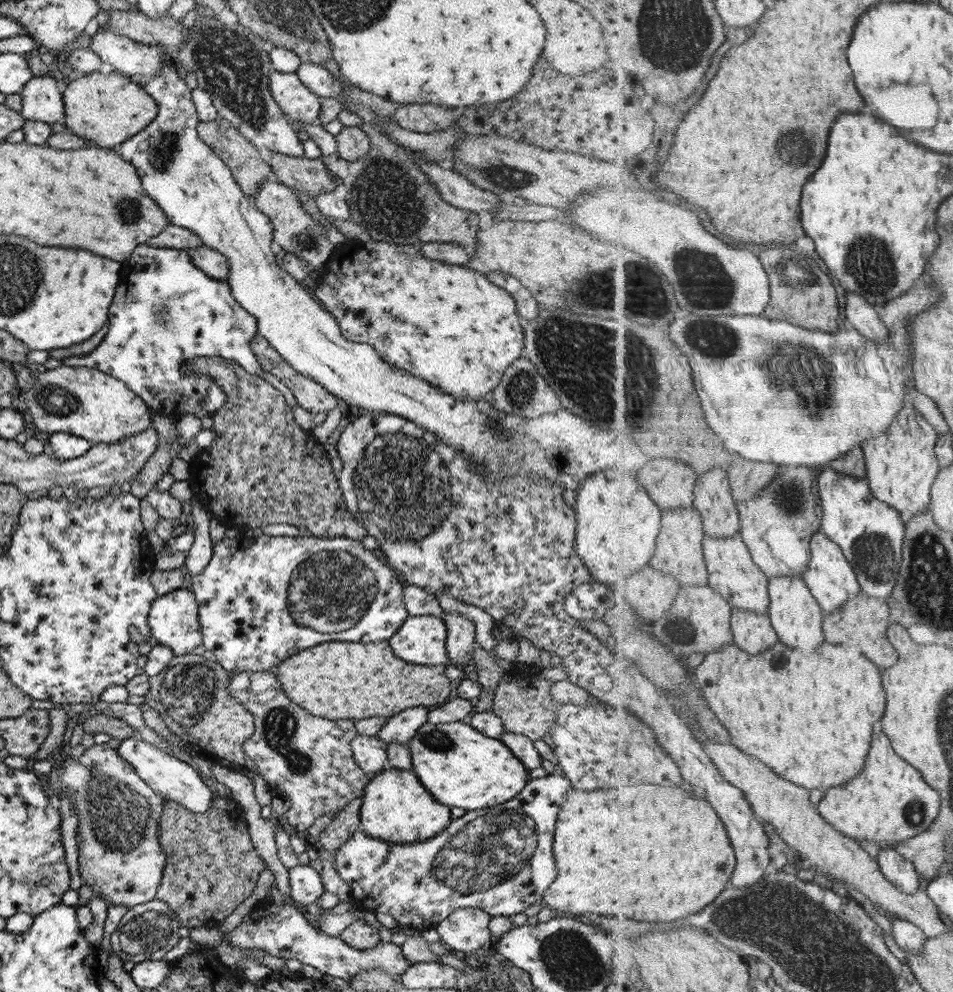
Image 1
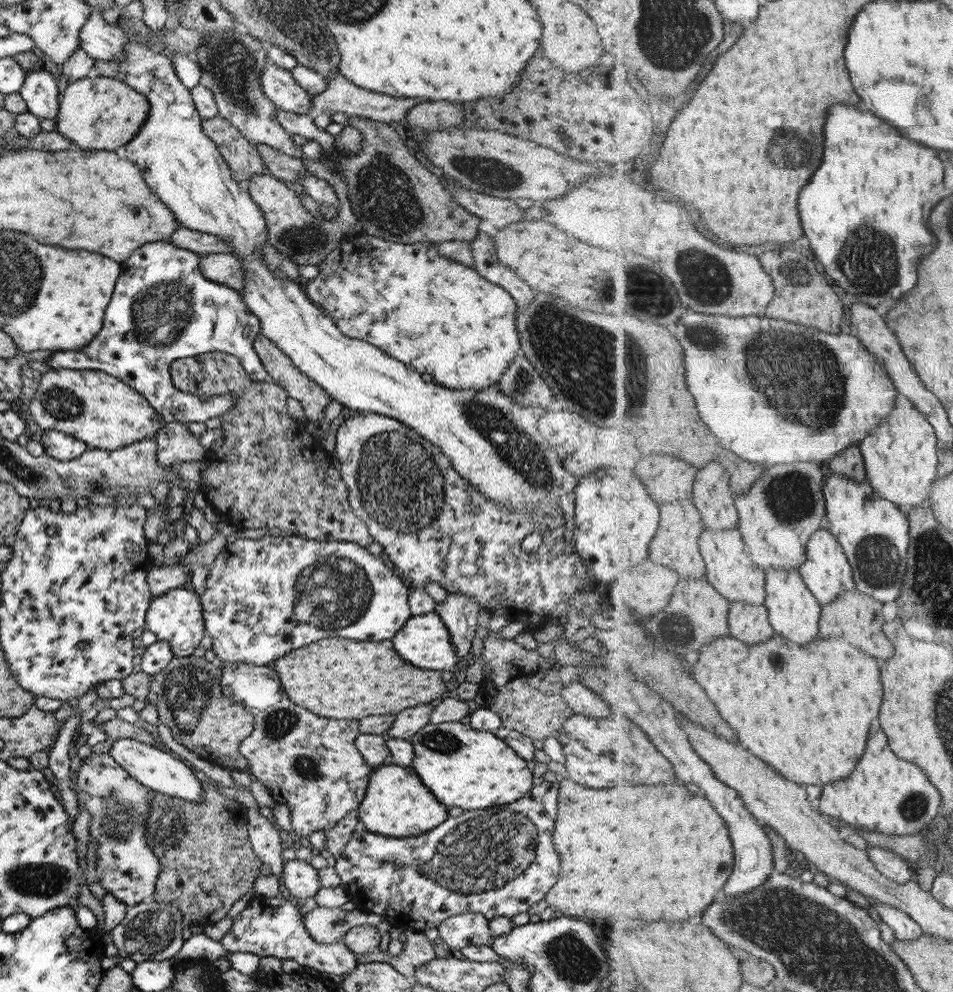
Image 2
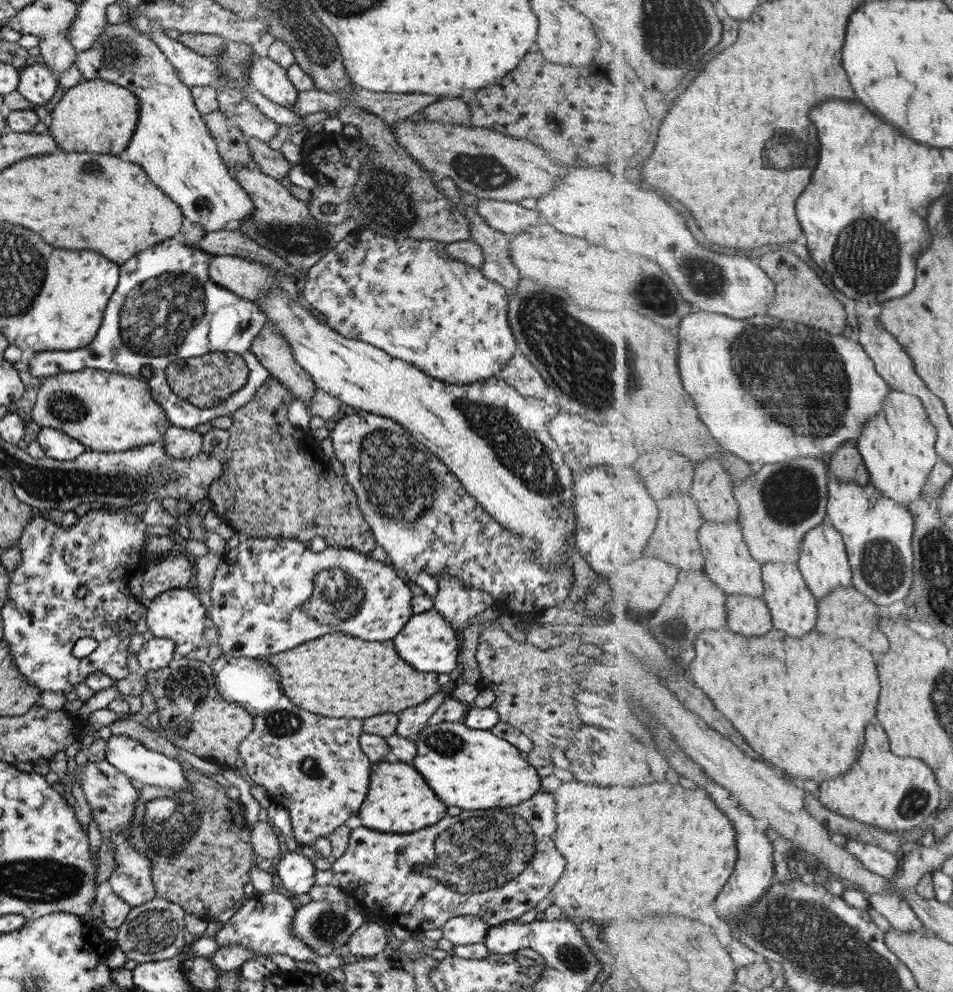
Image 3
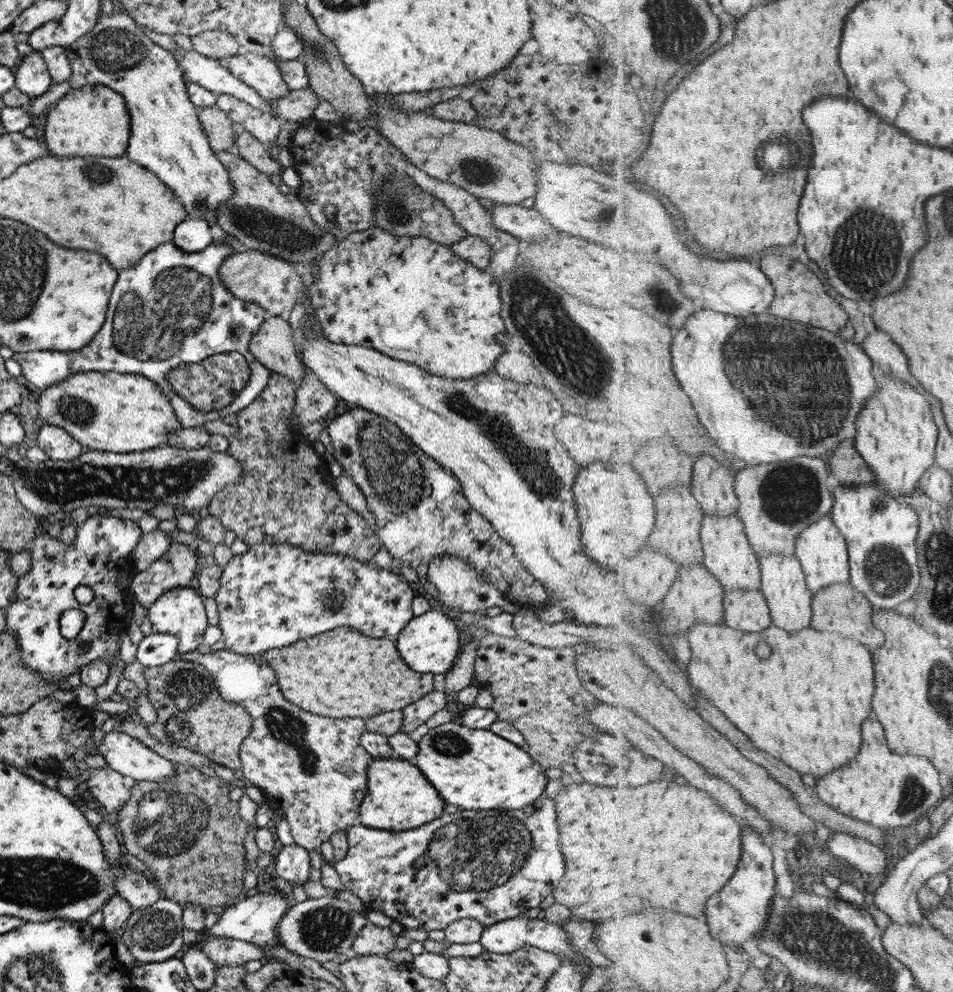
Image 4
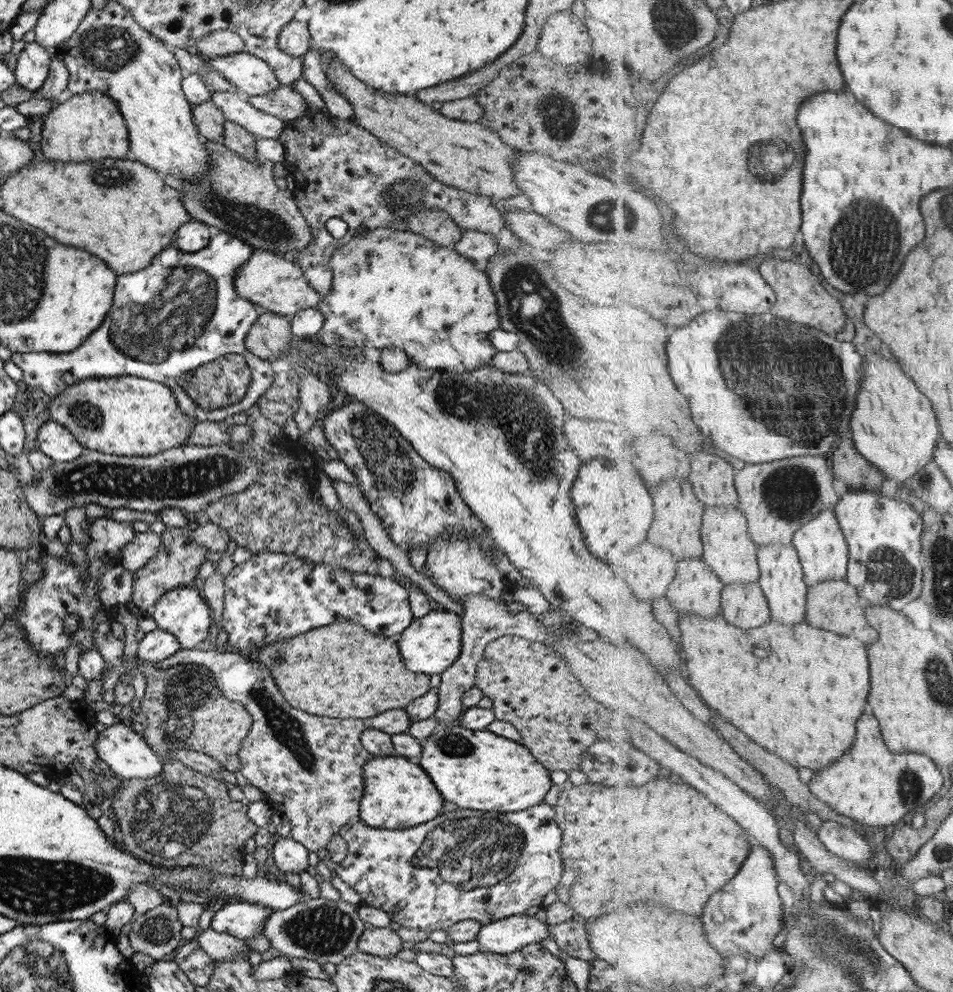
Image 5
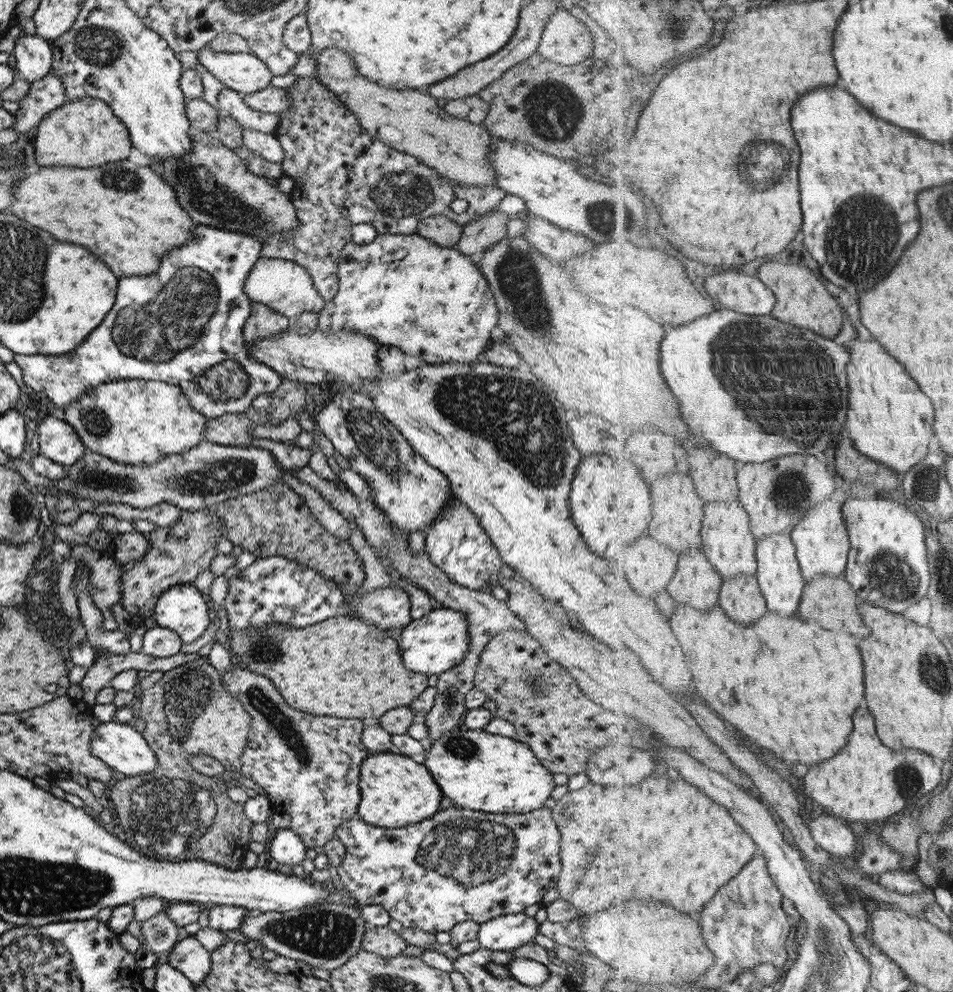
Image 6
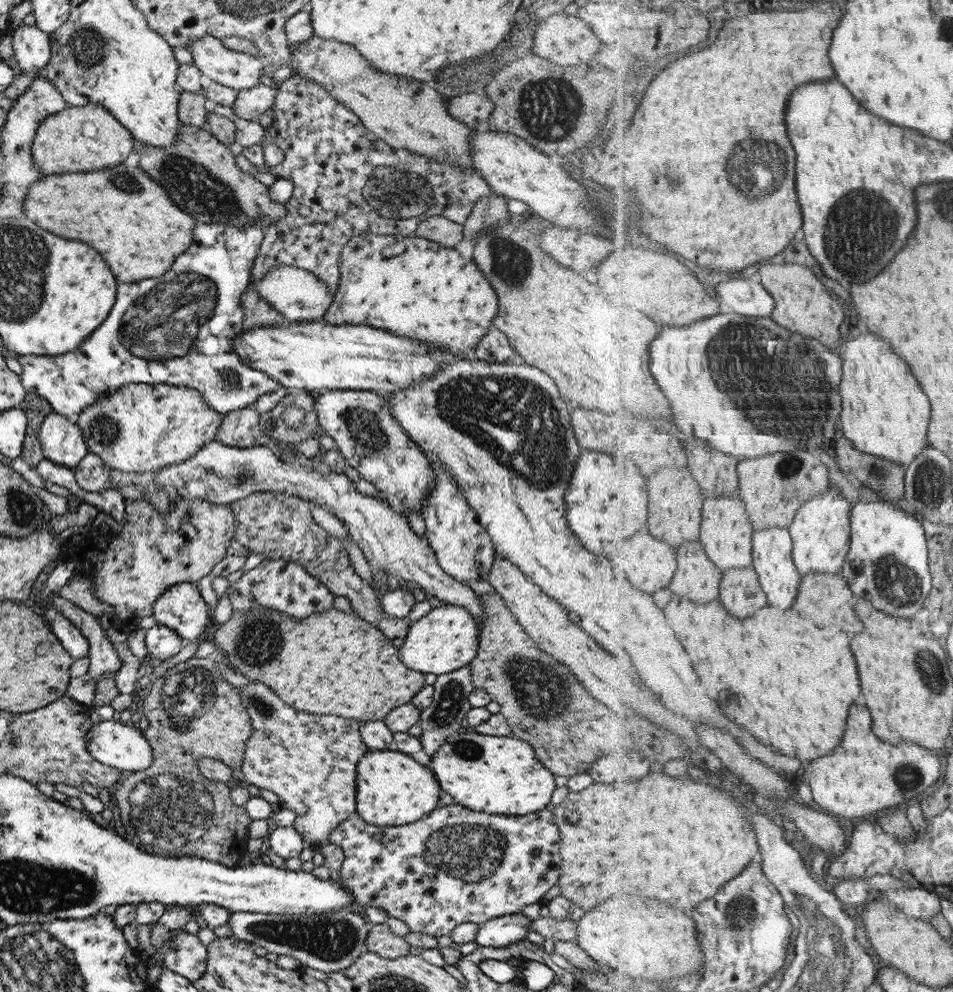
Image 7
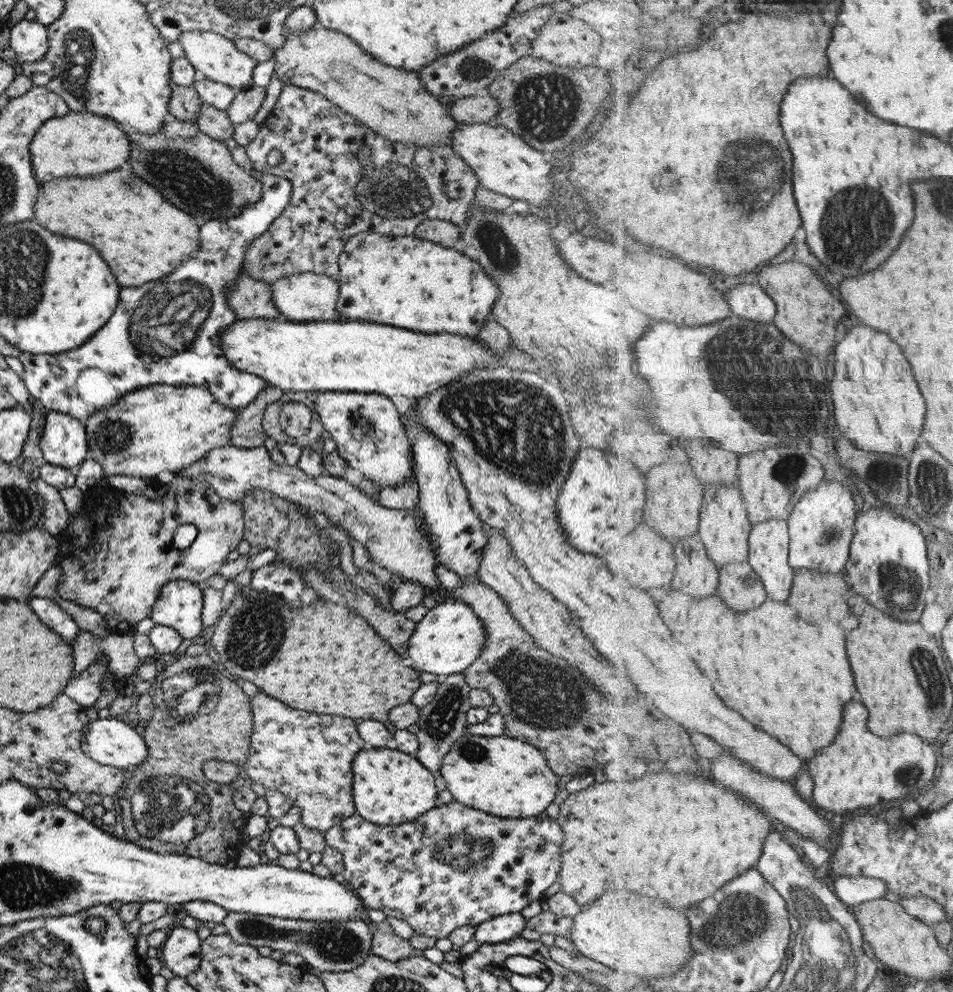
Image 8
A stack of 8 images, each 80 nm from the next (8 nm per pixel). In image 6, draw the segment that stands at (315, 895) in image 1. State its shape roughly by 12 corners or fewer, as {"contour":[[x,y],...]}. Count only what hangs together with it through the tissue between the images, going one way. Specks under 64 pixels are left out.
{"contour":[[288,829],[269,842],[271,861],[299,865],[306,846]]}

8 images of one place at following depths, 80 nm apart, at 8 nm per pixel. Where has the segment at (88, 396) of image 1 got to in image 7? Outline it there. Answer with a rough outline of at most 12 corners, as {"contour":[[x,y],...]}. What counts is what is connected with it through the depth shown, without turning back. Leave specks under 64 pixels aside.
{"contour":[[127,384],[72,419],[110,470],[153,472],[214,440],[195,389]]}

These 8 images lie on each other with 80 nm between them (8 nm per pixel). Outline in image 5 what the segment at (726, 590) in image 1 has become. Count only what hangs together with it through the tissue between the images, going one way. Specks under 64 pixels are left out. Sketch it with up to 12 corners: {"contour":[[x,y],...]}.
{"contour":[[707,507],[705,560],[725,585],[759,582],[740,508]]}

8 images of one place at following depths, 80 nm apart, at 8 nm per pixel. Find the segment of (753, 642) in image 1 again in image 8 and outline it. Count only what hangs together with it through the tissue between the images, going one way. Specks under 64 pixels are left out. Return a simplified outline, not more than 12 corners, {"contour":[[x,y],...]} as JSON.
{"contour":[[749,562],[723,565],[719,592],[735,610],[769,598]]}

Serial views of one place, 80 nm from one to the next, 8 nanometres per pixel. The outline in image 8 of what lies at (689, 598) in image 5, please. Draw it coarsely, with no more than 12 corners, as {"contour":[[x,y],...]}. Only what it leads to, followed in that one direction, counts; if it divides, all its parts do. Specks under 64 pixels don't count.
{"contour":[[699,536],[677,544],[673,586],[695,598],[715,594],[719,568]]}

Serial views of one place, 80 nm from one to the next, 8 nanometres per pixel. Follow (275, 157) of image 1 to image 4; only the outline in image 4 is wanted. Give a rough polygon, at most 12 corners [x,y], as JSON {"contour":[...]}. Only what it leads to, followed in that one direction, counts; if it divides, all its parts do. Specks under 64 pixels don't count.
{"contour":[[239,128],[236,154],[271,177],[283,170],[265,144]]}

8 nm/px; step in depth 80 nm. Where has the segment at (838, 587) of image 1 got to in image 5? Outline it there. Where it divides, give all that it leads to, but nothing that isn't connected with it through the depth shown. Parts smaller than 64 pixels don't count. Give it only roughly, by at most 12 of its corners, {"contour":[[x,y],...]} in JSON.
{"contour":[[827,507],[794,534],[807,586],[847,579],[850,546]]}

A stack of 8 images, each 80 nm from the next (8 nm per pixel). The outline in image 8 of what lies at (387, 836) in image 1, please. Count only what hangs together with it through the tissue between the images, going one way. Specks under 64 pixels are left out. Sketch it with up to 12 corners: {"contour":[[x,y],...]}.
{"contour":[[397,749],[353,757],[355,814],[377,826],[434,806],[428,770]]}

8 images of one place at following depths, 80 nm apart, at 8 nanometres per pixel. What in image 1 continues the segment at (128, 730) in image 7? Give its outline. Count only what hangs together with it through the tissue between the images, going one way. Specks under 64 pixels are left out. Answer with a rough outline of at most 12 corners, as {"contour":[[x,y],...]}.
{"contour":[[141,737],[116,753],[161,799],[197,815],[215,792],[187,759]]}

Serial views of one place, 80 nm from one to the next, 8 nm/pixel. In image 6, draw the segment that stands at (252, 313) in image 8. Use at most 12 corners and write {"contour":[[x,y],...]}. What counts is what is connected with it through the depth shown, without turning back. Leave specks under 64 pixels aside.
{"contour":[[250,301],[246,346],[291,328],[292,320]]}

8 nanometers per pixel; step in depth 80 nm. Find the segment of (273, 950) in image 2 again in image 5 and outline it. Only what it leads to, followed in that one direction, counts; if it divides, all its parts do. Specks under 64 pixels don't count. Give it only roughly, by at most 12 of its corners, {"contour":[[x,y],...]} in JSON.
{"contour":[[226,902],[210,920],[215,932],[243,940],[260,932],[275,910]]}

